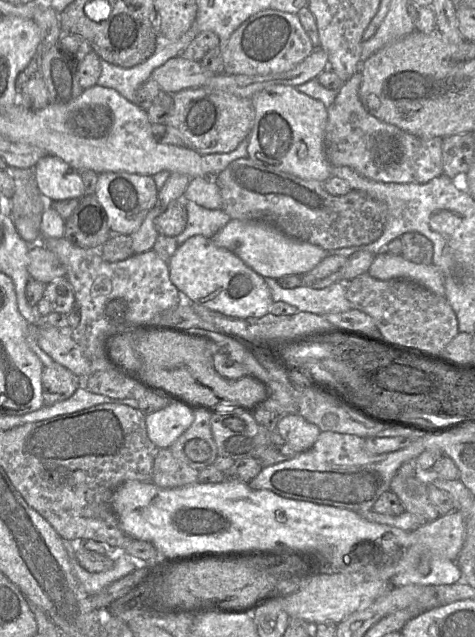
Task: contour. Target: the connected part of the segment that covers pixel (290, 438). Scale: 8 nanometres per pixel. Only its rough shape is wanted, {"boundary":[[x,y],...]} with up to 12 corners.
{"boundary":[[295,414],[281,415],[276,431],[298,453],[321,434]]}

